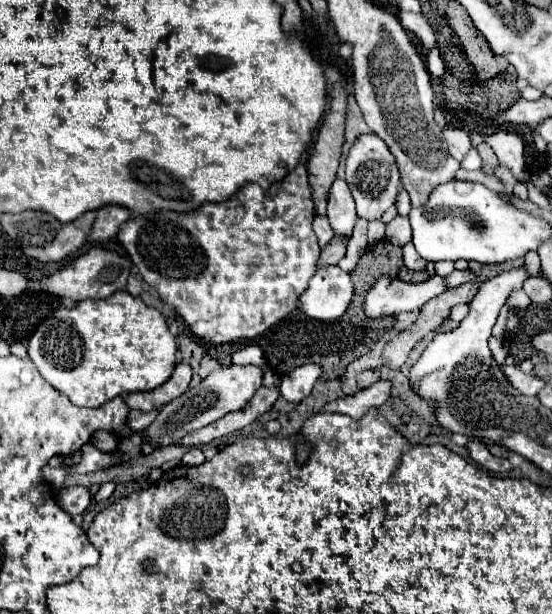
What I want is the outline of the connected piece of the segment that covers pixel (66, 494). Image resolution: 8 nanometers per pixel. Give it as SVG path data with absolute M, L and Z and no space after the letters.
M65 487L57 495L57 503L69 513L69 515L81 515L91 501L87 487Z

